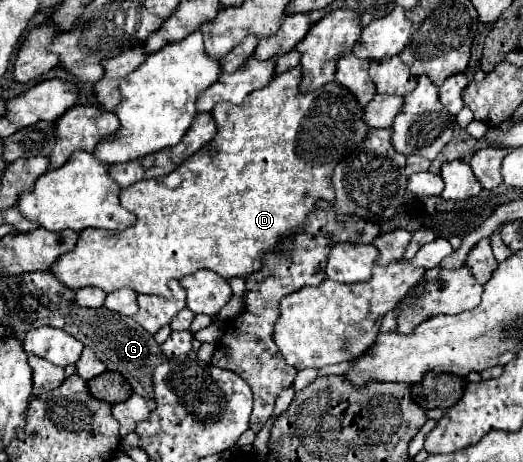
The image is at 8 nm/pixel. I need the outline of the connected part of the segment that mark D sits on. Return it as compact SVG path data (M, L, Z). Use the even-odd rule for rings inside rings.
M301 67L289 69L281 75L275 75L267 87L253 91L247 95L247 99L243 101L243 105L233 105L233 103L217 103L211 111L215 123L217 123L217 135L197 153L193 153L187 161L183 161L173 173L157 177L157 179L141 179L135 185L129 185L125 189L121 189L121 199L123 199L123 207L131 213L137 215L137 223L125 231L103 231L103 229L85 229L79 235L79 241L75 245L73 251L65 253L63 257L59 257L57 265L51 267L51 273L55 273L55 277L59 281L63 281L67 287L71 289L81 289L87 285L93 287L101 287L105 293L117 291L121 287L129 287L135 293L147 293L147 295L161 295L161 297L169 297L169 287L167 283L171 279L183 279L185 275L191 275L199 269L211 269L215 273L219 273L223 279L231 279L231 277L247 277L255 271L261 269L261 261L263 261L263 253L267 251L275 251L279 241L283 237L287 237L293 227L297 229L299 225L305 223L305 219L317 209L317 201L325 199L329 203L335 201L335 191L331 185L331 173L335 169L335 161L339 157L343 157L343 153L347 153L349 149L357 149L367 133L369 133L369 125L363 121L363 105L357 101L357 97L347 91L345 87L337 85L337 83L327 83L323 87L319 87L317 91L309 91L309 93L301 93L297 87L301 85Z

